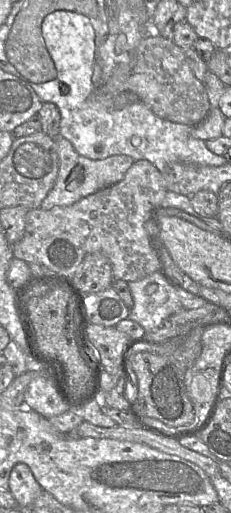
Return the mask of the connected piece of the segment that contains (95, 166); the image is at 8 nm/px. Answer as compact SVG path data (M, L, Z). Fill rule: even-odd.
M57 136L52 138L56 144L59 170L53 188L40 205L42 209L71 205L83 197L111 186L120 181L134 163L133 158L127 155L112 155L98 160L88 159L80 155L71 142L64 137Z

